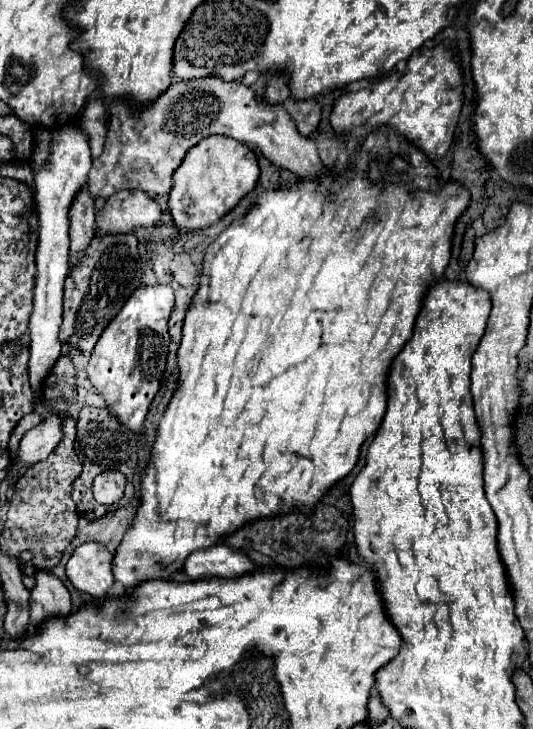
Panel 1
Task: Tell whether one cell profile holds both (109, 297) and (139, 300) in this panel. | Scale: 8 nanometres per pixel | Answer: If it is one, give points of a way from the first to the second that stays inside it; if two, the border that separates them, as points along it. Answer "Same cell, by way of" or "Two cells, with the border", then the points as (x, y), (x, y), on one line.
Two cells, with the border (101, 336), (103, 330), (111, 323), (111, 320), (114, 320), (115, 316), (119, 315), (121, 308), (126, 304), (127, 298), (142, 285)

